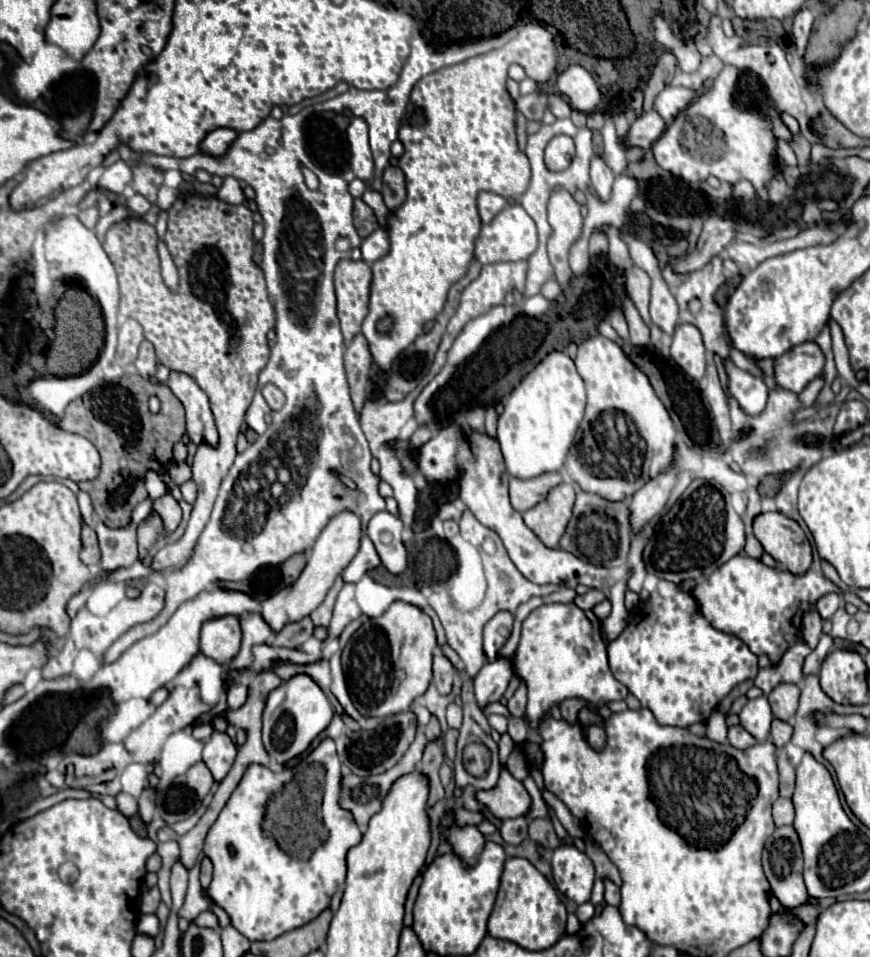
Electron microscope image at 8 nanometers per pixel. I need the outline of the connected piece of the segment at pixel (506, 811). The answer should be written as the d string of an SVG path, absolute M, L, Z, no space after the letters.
M508 770L500 772L500 778L490 790L476 790L476 800L500 820L518 818L526 814L526 804L530 804L530 796L524 790L522 782L516 780Z

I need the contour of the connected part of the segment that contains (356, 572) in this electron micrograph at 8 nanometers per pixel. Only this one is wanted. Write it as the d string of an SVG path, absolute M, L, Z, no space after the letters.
M362 538L362 544L360 544L358 554L346 566L346 572L342 572L342 578L346 582L358 582L368 570L372 570L376 566L380 566L378 552L376 552L376 548L374 548L374 544L372 544L370 538Z

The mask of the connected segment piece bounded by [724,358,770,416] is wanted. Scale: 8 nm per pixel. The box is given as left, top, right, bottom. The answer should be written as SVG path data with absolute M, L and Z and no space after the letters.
M730 358L724 362L724 366L728 372L728 390L742 408L742 412L748 416L760 414L766 408L768 392L770 392L764 378L744 372Z

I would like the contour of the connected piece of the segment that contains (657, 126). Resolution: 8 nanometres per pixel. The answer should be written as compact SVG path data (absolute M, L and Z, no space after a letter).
M650 110L644 116L636 118L636 122L630 126L626 144L650 150L664 130L666 130L666 122L662 120L662 116L656 110Z

